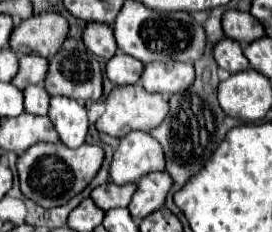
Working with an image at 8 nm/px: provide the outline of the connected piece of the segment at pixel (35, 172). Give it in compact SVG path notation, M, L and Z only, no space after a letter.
M37 143L23 151L17 159L21 193L45 209L65 205L91 183L103 163L103 155L101 147L89 143L83 143L77 149L69 149L63 143Z

